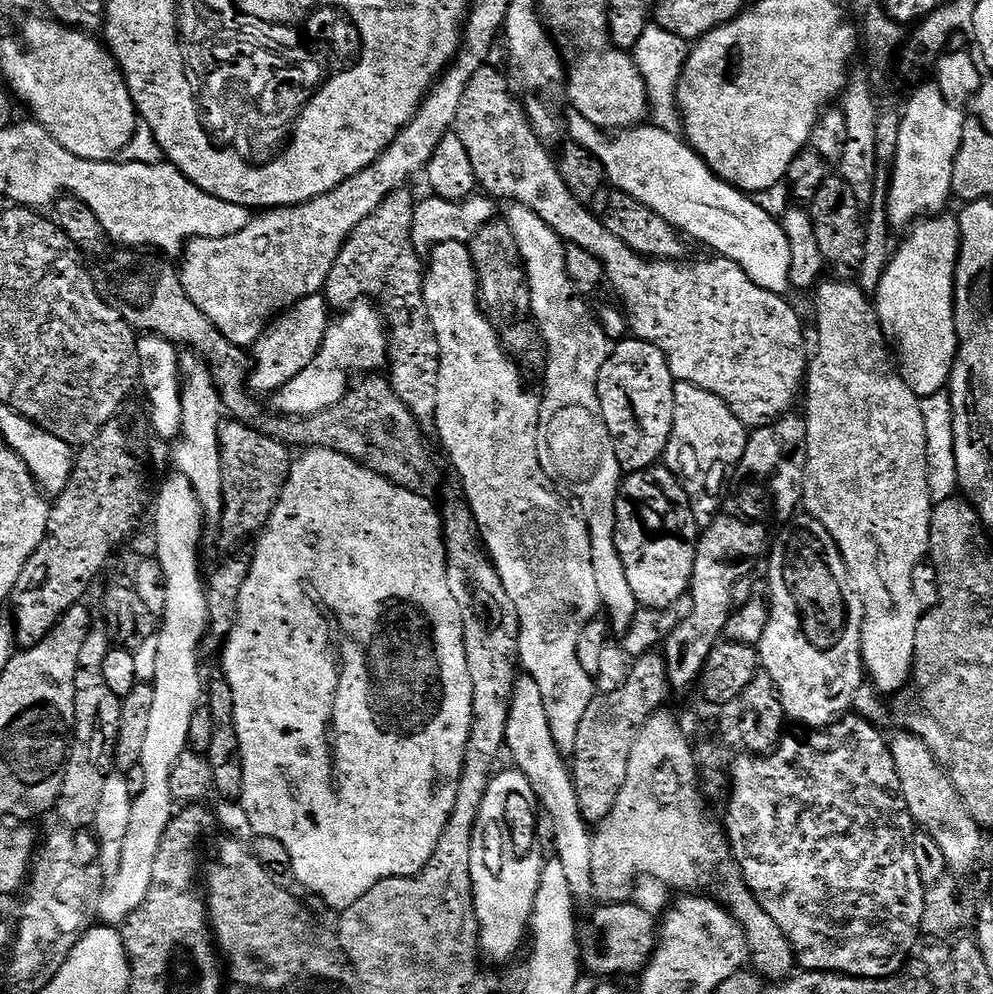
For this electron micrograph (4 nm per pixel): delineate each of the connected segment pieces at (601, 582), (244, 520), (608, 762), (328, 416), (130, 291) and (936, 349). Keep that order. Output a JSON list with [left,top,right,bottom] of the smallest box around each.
[[506,204,638,634],[218,422,293,552],[570,651,670,826],[284,375,440,497],[111,258,260,422],[874,214,960,397]]

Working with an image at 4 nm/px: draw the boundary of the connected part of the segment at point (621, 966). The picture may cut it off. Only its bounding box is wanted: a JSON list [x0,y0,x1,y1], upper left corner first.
[578,902,658,978]

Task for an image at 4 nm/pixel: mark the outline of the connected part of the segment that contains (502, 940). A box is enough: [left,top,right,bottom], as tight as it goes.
[470,770,542,966]

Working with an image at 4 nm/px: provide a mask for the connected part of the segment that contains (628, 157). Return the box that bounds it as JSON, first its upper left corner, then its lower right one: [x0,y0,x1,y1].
[566,114,794,293]

